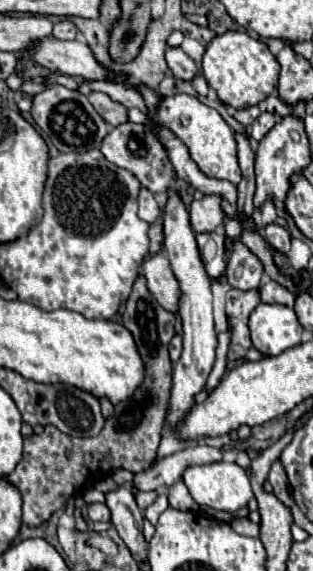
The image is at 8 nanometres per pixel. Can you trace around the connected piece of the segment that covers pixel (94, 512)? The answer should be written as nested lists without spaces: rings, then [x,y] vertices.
[[[91,503],[89,505],[89,519],[91,521],[109,521],[111,513],[105,503]]]

